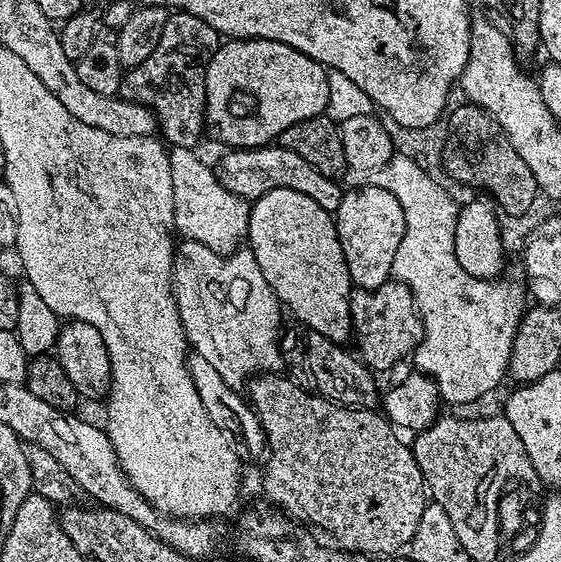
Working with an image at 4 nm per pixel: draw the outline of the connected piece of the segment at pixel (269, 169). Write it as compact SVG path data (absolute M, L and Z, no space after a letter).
M279 146L263 148L233 148L223 153L220 161L215 161L214 171L218 182L230 190L230 194L238 194L238 198L254 201L262 198L262 194L270 194L270 190L298 190L298 194L306 194L306 198L314 198L322 210L335 213L340 209L340 203L345 193L337 181L326 178L326 174L318 174L310 162L304 161L294 150L286 150Z

